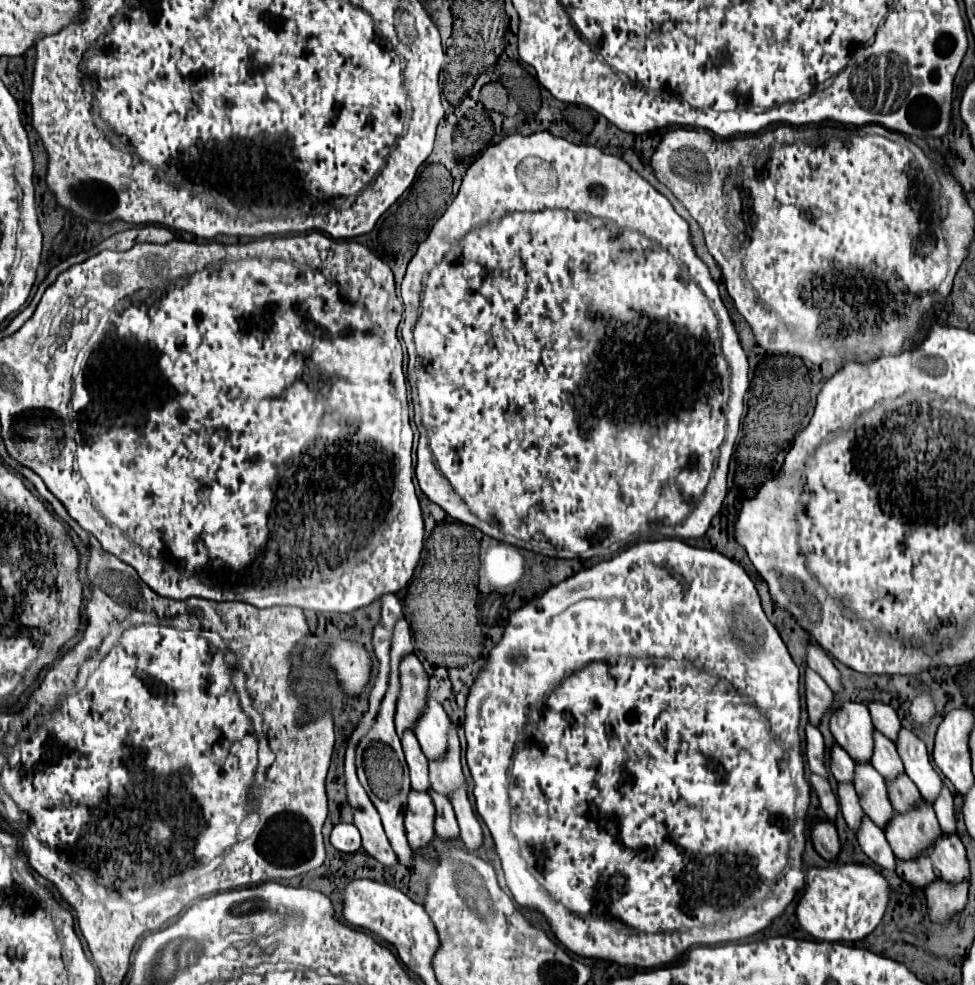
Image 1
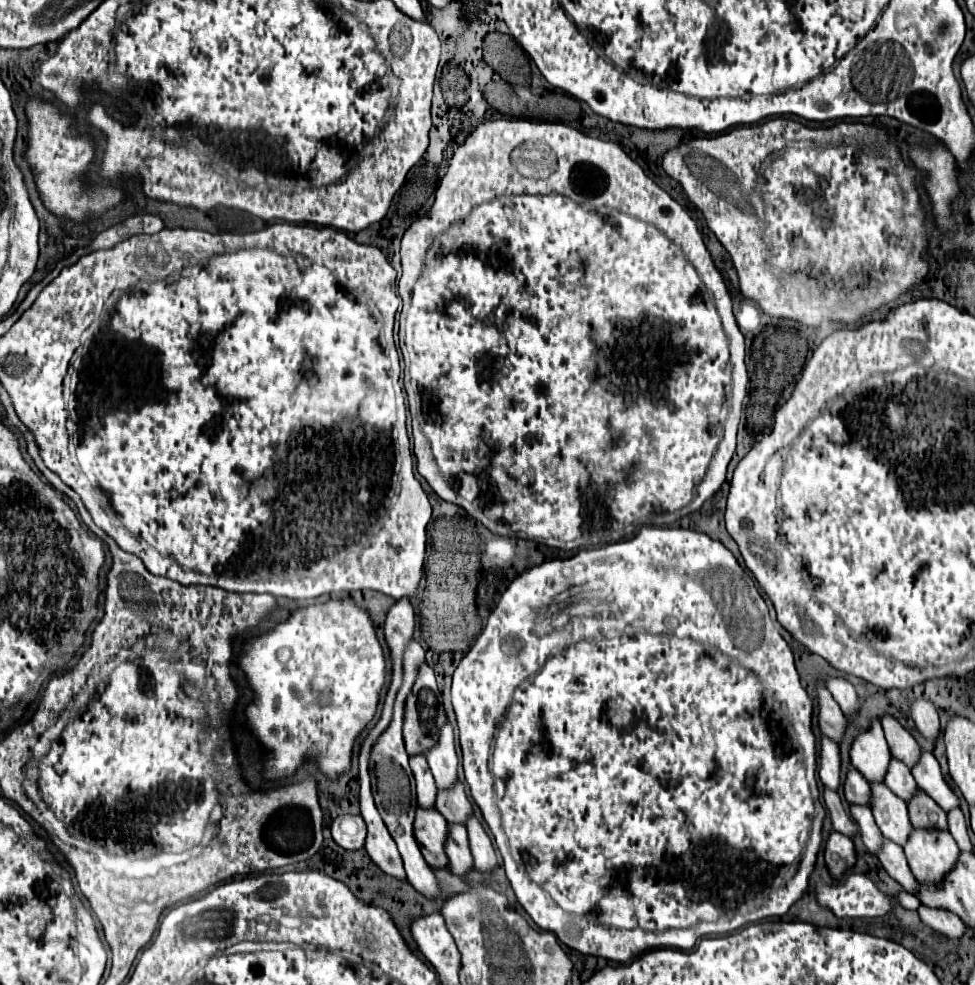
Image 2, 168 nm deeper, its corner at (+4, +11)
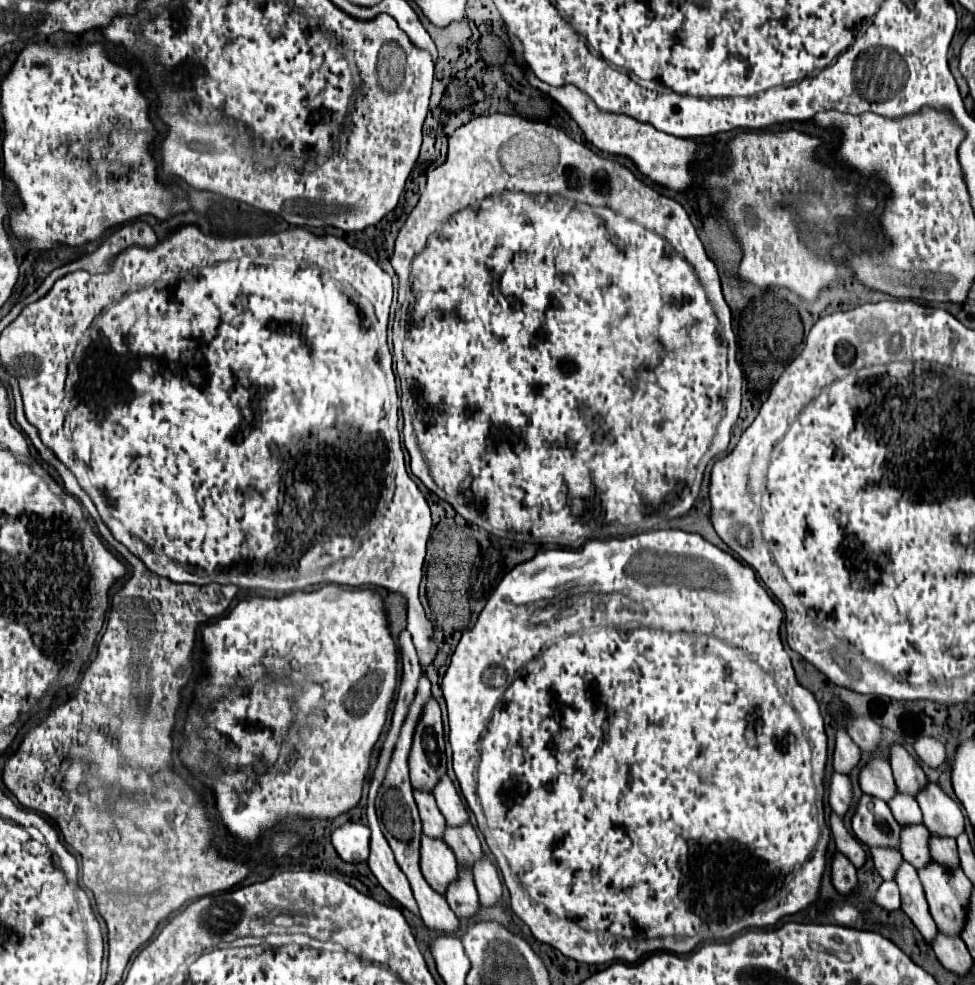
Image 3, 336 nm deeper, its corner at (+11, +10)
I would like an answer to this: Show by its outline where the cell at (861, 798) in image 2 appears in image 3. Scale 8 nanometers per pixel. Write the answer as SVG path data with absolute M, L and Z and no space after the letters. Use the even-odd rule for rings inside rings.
M862 794L852 816L852 830L866 846L896 848L900 824L892 818L892 812L884 800Z

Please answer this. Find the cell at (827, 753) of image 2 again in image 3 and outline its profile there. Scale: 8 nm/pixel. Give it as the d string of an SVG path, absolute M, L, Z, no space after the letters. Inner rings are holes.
M832 772L830 776L830 794L828 794L828 802L832 806L832 810L840 816L846 814L846 810L850 808L852 802L852 788L850 788L850 778L846 774L840 772Z

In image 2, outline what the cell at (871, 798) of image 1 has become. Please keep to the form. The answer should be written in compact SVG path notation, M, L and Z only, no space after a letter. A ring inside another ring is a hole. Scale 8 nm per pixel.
M883 783L871 785L873 797L871 797L871 811L873 817L881 829L881 833L903 847L903 841L907 841L907 833L911 833L913 825L907 817L907 805L897 795L887 789Z

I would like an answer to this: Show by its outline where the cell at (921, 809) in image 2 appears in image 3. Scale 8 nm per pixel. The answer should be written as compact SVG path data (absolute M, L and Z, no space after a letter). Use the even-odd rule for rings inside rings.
M930 834L928 846L930 846L930 854L932 854L932 858L940 858L940 862L958 862L956 840L954 840L954 838L950 838L950 836L936 836L936 834Z

